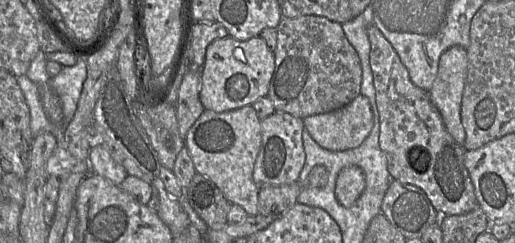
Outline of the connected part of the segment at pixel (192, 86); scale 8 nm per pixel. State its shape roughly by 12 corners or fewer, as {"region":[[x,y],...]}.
{"region":[[199,70],[185,74],[178,92],[182,138],[205,111]]}

